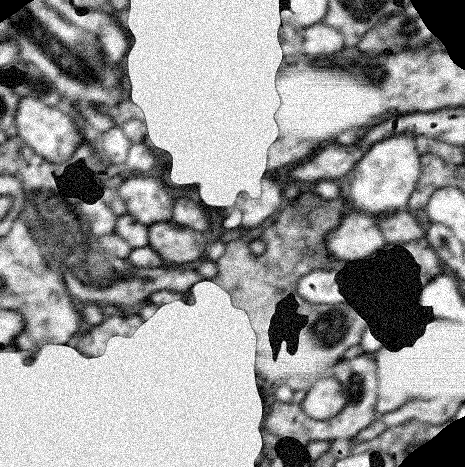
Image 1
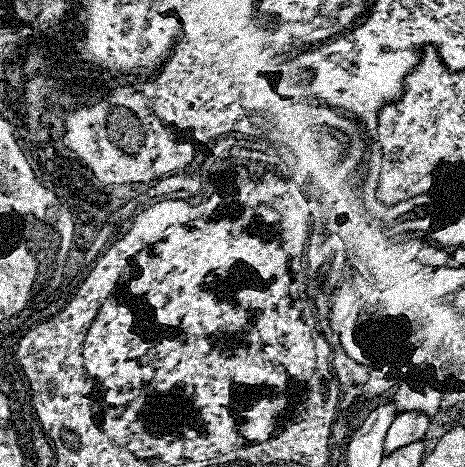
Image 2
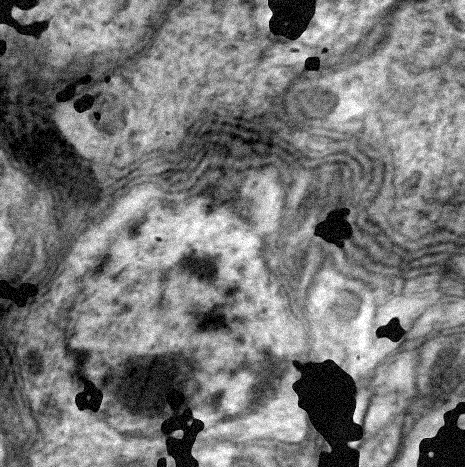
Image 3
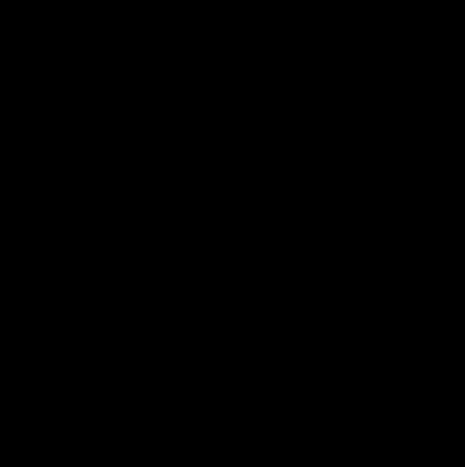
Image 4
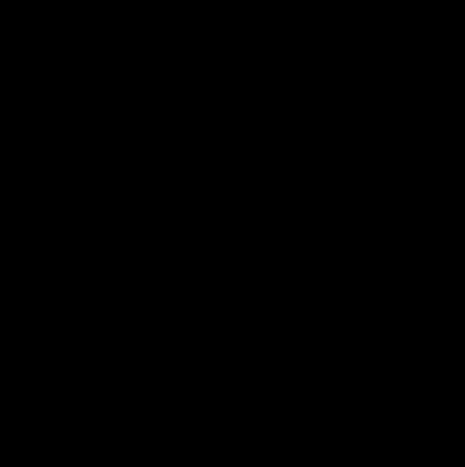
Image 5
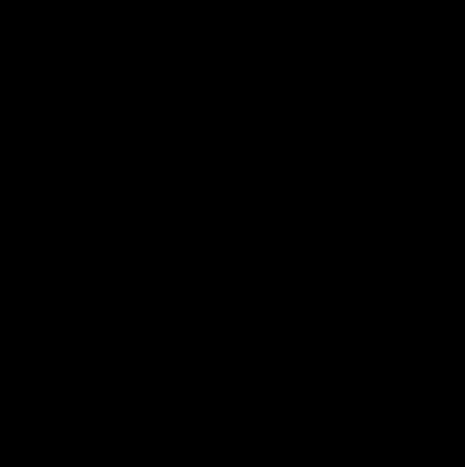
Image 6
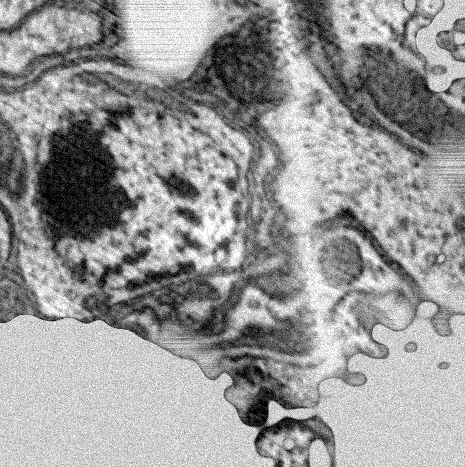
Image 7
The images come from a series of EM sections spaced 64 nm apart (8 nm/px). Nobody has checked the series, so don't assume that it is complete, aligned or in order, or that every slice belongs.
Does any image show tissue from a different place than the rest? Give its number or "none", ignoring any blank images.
1

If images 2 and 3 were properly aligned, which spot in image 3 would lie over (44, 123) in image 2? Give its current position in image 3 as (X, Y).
(24, 98)

